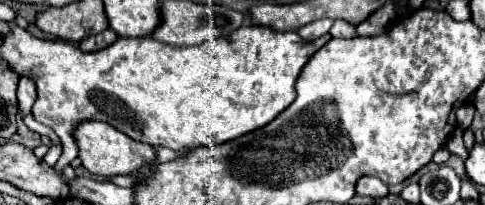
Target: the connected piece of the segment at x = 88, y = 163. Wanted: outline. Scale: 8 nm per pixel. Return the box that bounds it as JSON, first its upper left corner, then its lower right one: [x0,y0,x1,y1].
[74,120,156,176]

